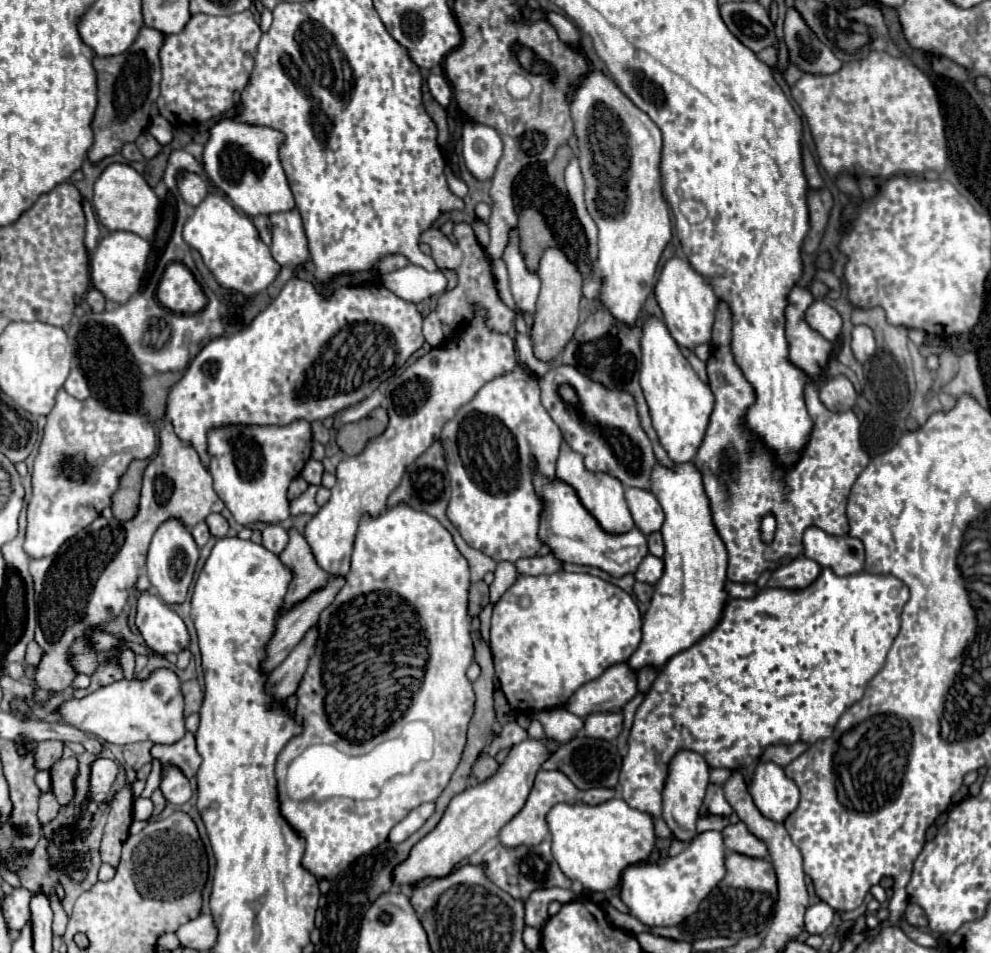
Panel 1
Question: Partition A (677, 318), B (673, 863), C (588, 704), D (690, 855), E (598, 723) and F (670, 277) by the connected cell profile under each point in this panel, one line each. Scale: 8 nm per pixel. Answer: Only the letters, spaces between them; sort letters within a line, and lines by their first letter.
A F
B D
C
E

